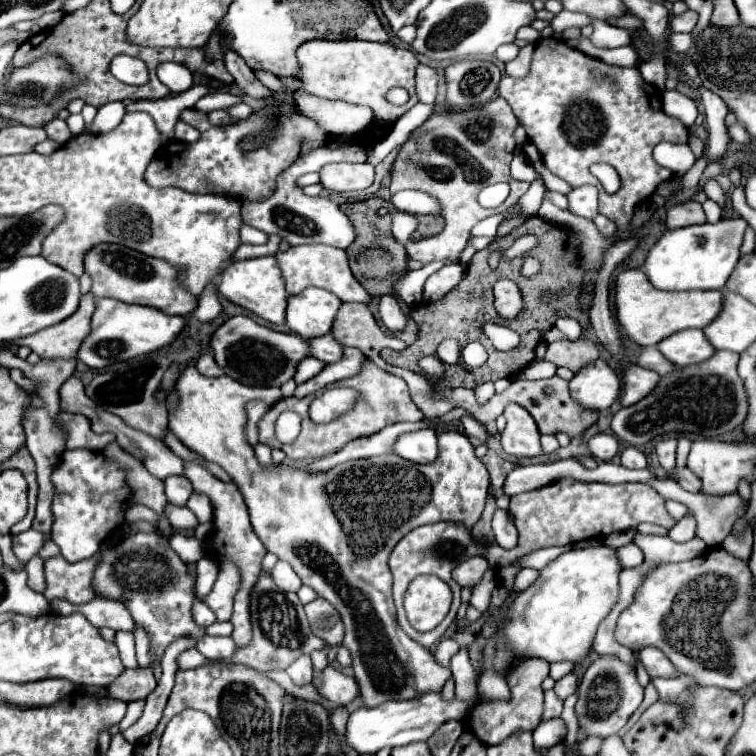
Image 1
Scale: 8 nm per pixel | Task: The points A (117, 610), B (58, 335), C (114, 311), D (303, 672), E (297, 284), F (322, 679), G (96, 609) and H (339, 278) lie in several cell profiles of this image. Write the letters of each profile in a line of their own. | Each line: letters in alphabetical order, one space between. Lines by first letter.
A G
B
C
D
E H
F

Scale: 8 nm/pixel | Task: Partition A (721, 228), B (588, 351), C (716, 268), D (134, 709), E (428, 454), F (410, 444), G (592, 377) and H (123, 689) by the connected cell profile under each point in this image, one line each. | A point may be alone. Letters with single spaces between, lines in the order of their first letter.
A C
B
D
E F
G
H

